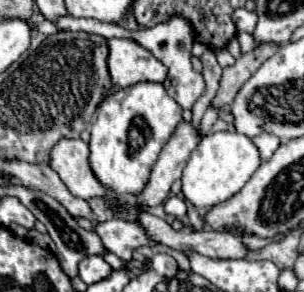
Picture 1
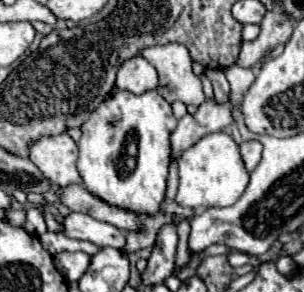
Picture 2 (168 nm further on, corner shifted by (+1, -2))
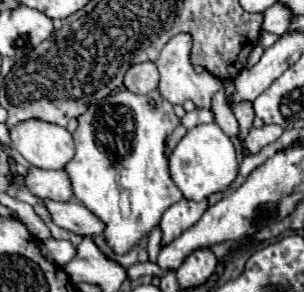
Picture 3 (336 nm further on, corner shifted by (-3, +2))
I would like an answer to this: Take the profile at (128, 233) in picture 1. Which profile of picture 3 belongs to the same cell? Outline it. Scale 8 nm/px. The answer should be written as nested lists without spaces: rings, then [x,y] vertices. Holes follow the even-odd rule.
[[[44,200],[46,208],[50,210],[50,216],[54,220],[54,224],[58,224],[60,228],[74,232],[78,236],[98,236],[104,234],[104,222],[92,214],[86,206],[82,206],[80,202],[52,202],[52,200]]]

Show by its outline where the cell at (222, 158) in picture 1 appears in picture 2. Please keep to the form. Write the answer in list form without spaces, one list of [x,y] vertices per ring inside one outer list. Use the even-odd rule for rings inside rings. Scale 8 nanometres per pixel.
[[[214,132],[200,138],[192,148],[180,154],[178,168],[180,168],[180,184],[174,200],[180,206],[192,210],[204,210],[212,206],[222,208],[234,204],[248,186],[248,172],[240,158],[240,150],[226,132]]]

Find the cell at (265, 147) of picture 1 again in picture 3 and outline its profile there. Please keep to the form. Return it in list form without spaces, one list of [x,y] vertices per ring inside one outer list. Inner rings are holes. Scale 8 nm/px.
[[[274,124],[262,126],[262,128],[252,128],[252,130],[248,132],[244,144],[246,144],[248,152],[254,156],[254,154],[258,154],[264,146],[276,142],[276,140],[280,138],[280,134],[282,134],[282,128],[280,128],[280,126],[274,126]]]

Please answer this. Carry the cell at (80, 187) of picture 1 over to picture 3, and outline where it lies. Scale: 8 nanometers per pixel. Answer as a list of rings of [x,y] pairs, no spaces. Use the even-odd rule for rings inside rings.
[[[26,120],[24,124],[16,124],[10,136],[14,150],[36,168],[64,170],[76,154],[72,134],[58,124]]]

